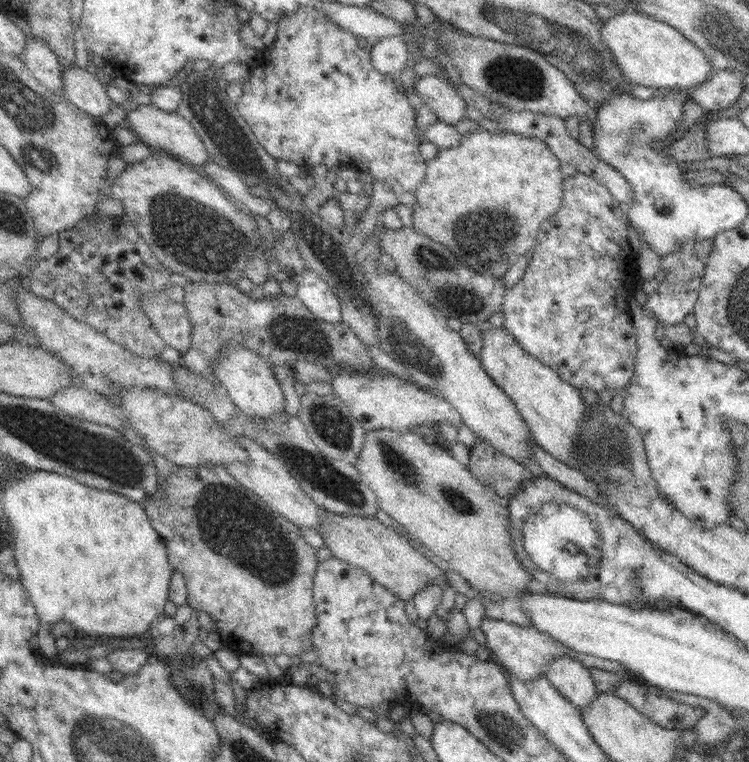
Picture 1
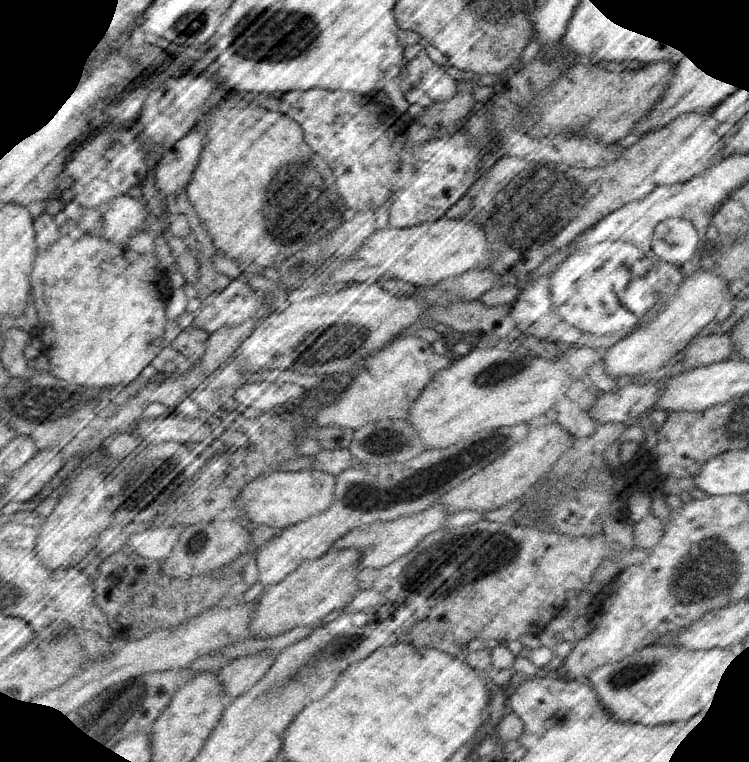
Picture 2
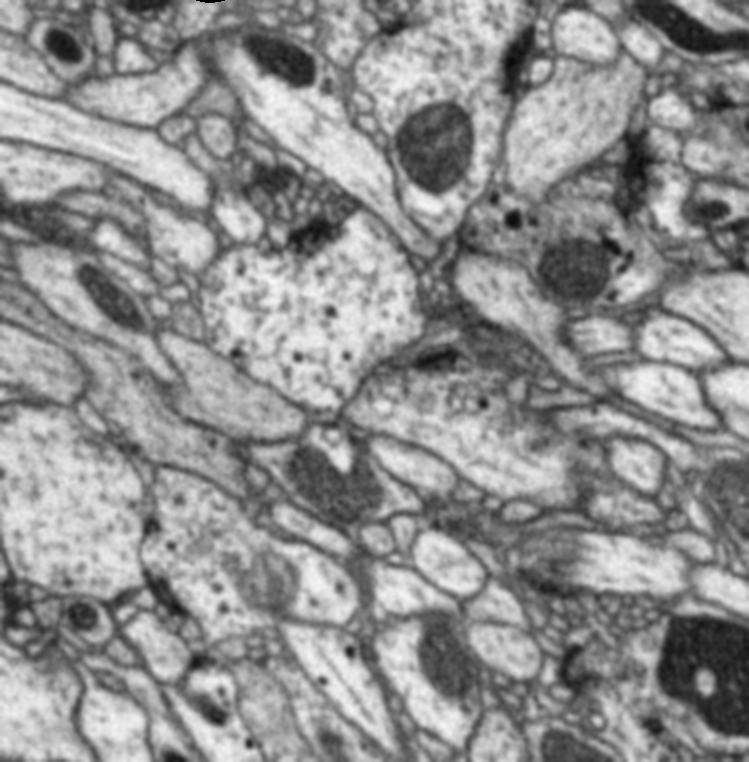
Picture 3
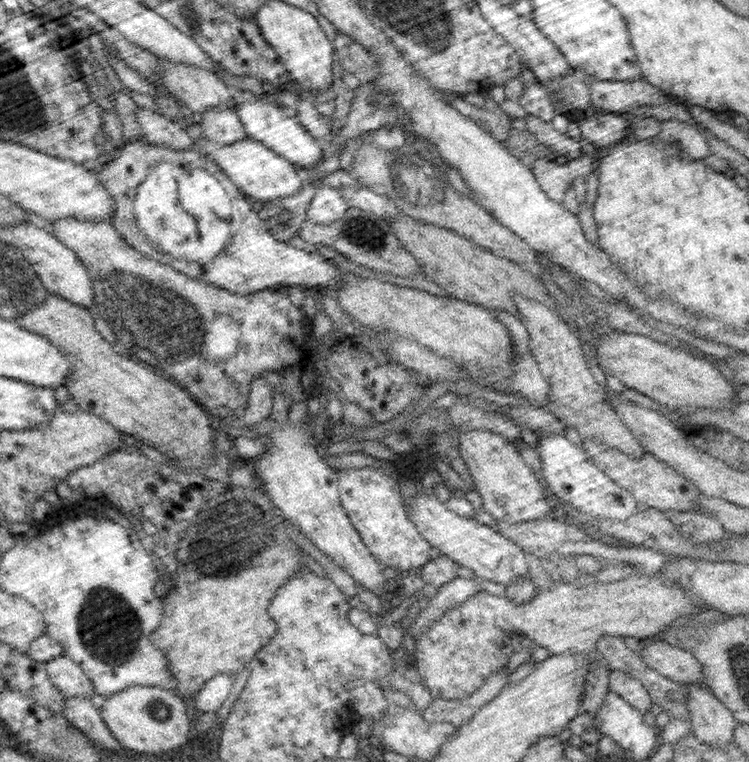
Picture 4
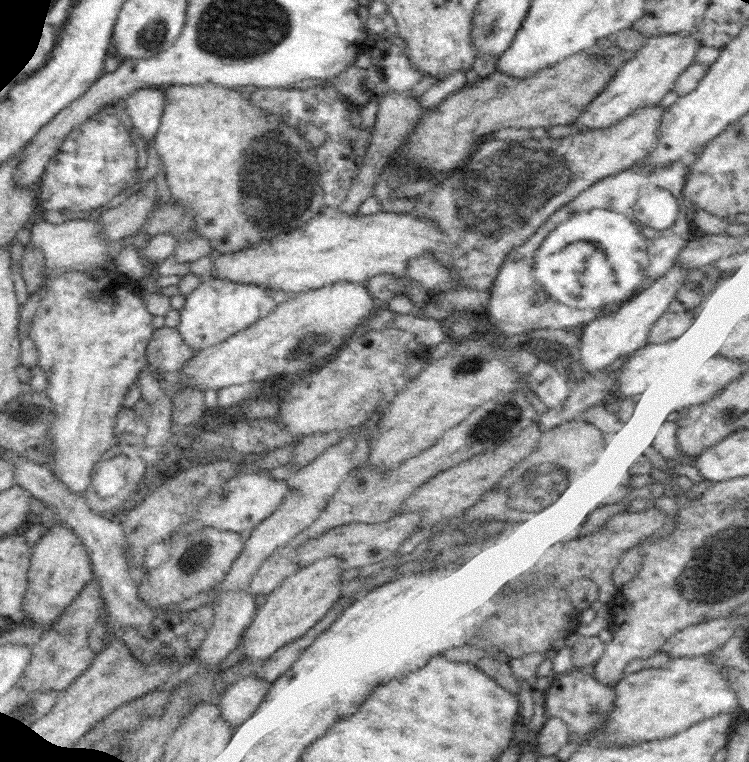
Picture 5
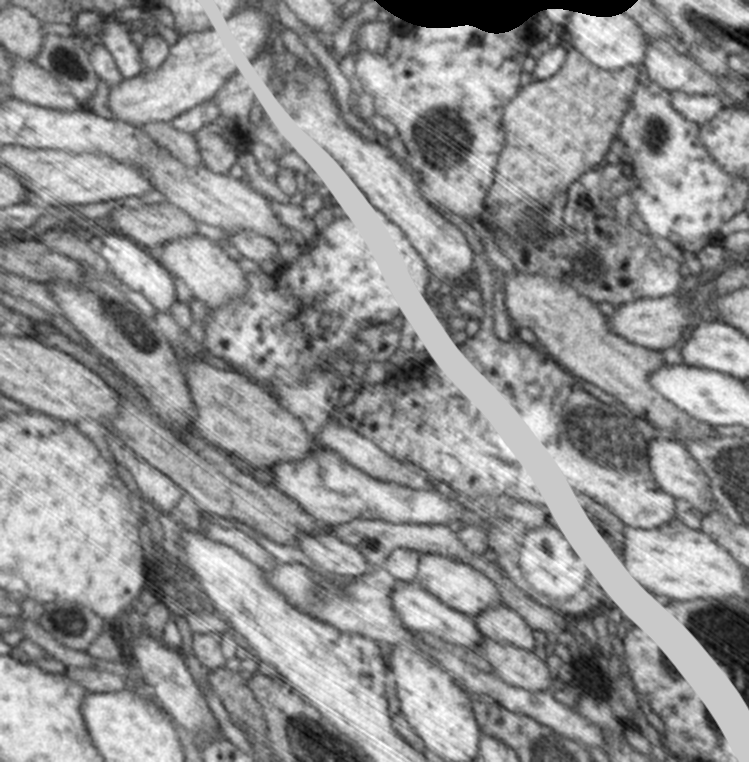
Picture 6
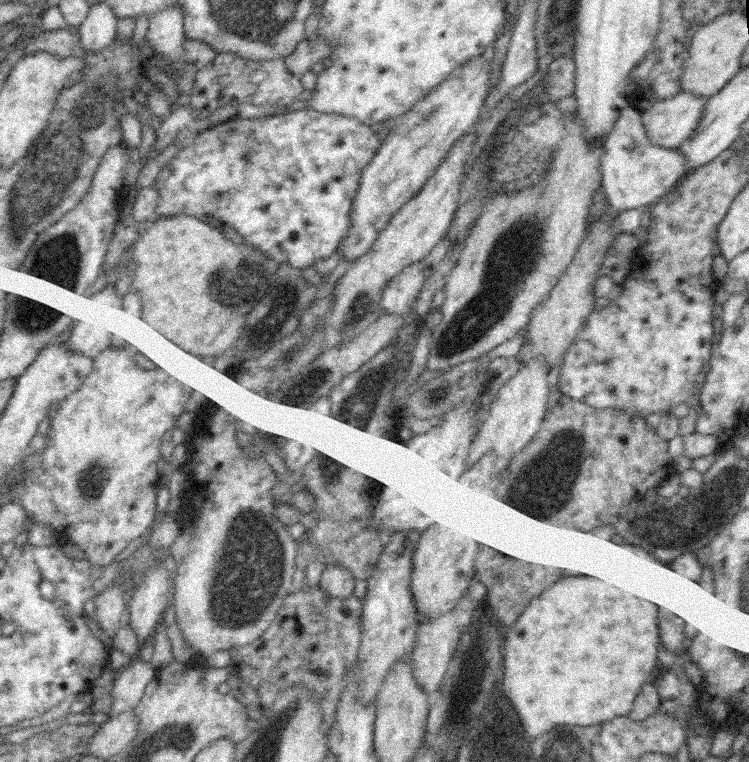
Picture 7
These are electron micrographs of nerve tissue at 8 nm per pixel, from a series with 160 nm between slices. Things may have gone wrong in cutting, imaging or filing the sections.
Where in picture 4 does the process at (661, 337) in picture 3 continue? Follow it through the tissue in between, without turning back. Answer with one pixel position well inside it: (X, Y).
(6, 404)

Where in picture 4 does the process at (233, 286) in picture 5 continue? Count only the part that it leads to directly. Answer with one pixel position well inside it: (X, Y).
(372, 502)

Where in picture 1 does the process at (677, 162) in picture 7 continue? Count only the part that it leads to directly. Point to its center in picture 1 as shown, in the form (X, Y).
(523, 651)

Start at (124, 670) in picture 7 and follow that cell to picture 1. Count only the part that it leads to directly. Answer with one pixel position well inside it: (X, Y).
(83, 87)

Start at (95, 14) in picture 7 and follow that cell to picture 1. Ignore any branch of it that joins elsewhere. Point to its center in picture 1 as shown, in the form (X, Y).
(727, 137)

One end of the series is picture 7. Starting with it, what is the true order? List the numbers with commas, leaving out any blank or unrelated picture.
7, 1, 2, 5, 4, 6, 3

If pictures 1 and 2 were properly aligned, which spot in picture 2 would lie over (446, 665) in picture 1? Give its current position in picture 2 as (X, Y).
(660, 446)

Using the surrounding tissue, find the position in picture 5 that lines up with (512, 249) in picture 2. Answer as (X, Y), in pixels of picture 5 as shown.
(492, 227)

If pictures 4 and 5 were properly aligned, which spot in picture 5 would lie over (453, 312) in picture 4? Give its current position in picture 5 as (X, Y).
(400, 472)

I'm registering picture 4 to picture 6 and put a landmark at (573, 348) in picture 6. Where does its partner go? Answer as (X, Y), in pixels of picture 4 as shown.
(183, 410)

